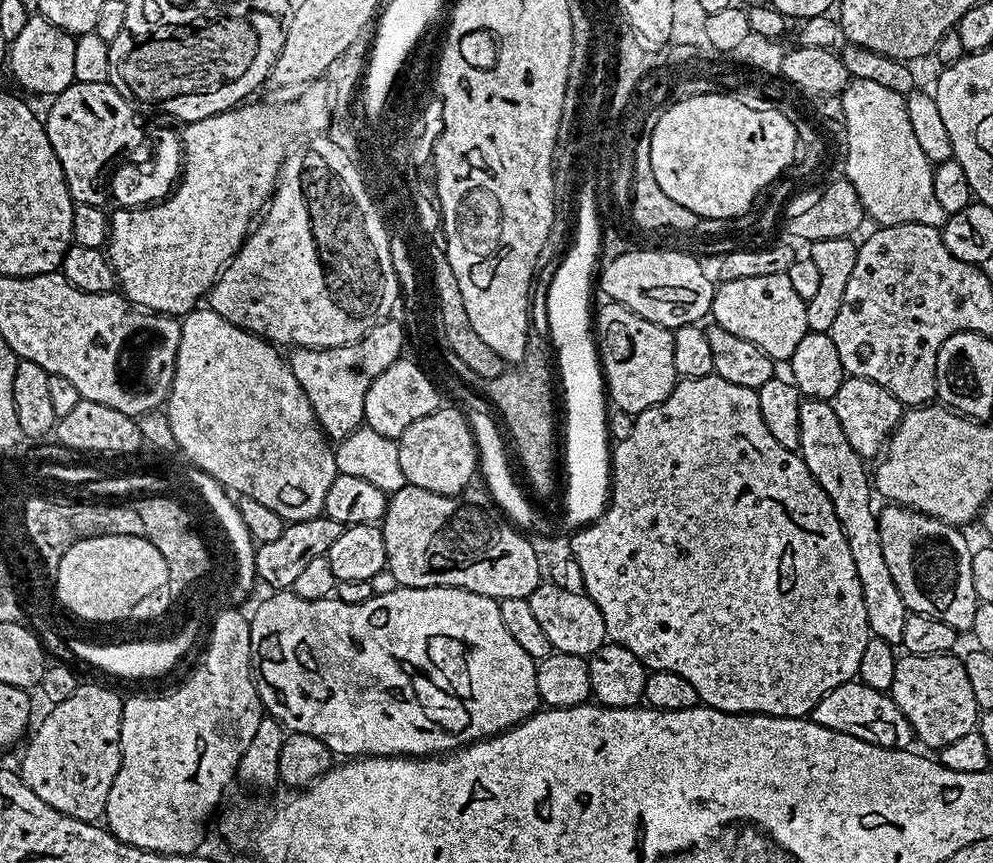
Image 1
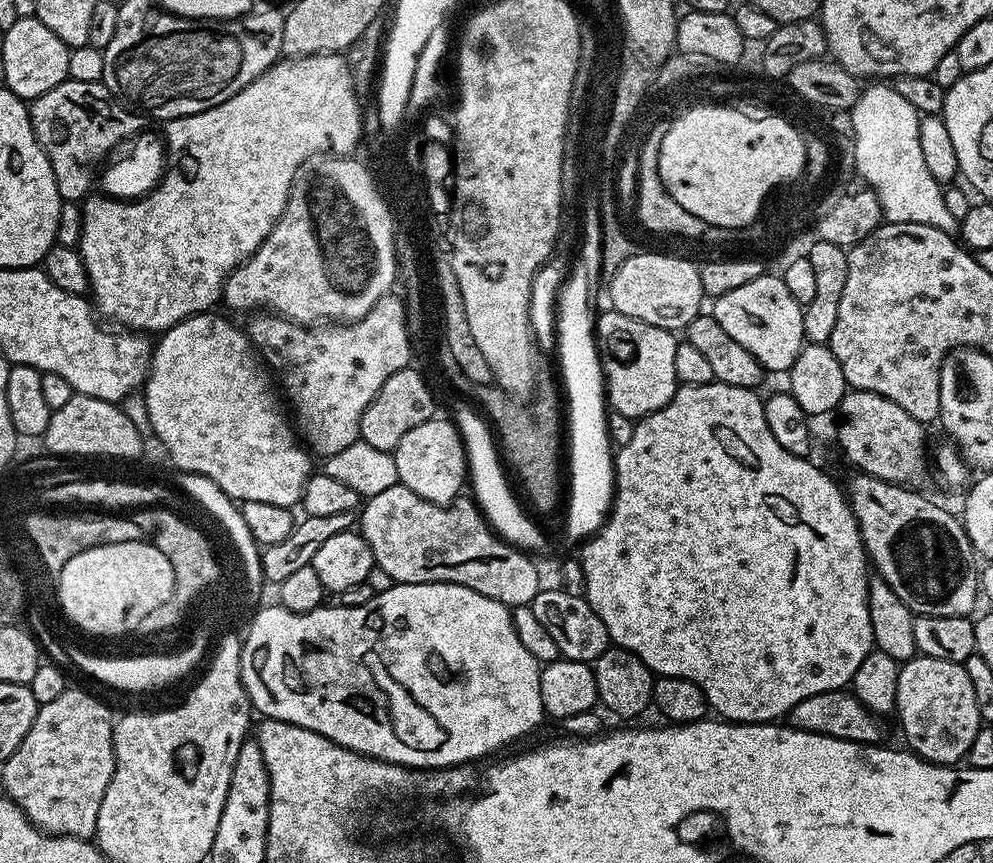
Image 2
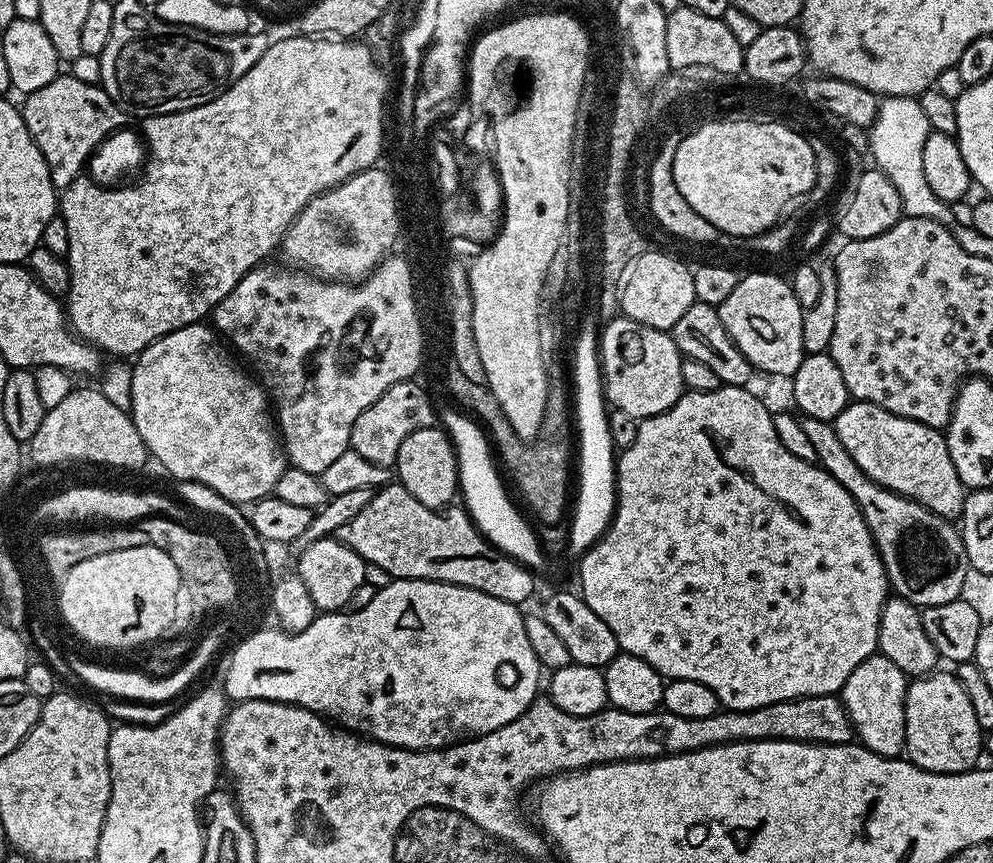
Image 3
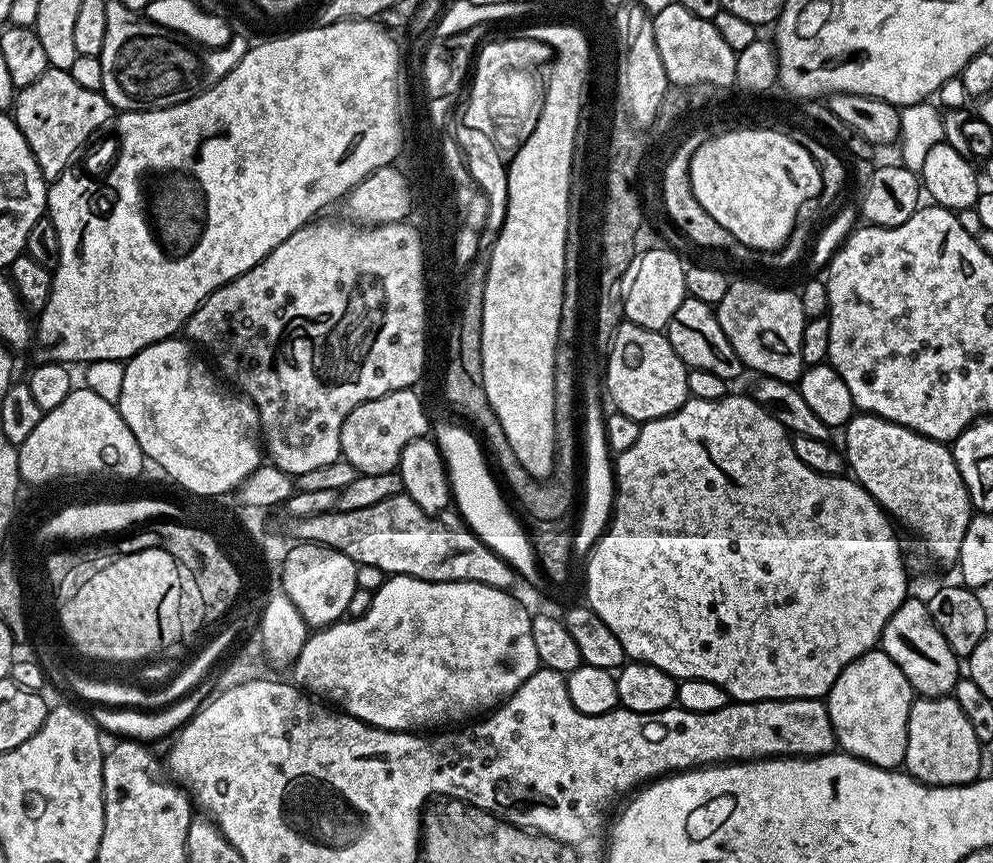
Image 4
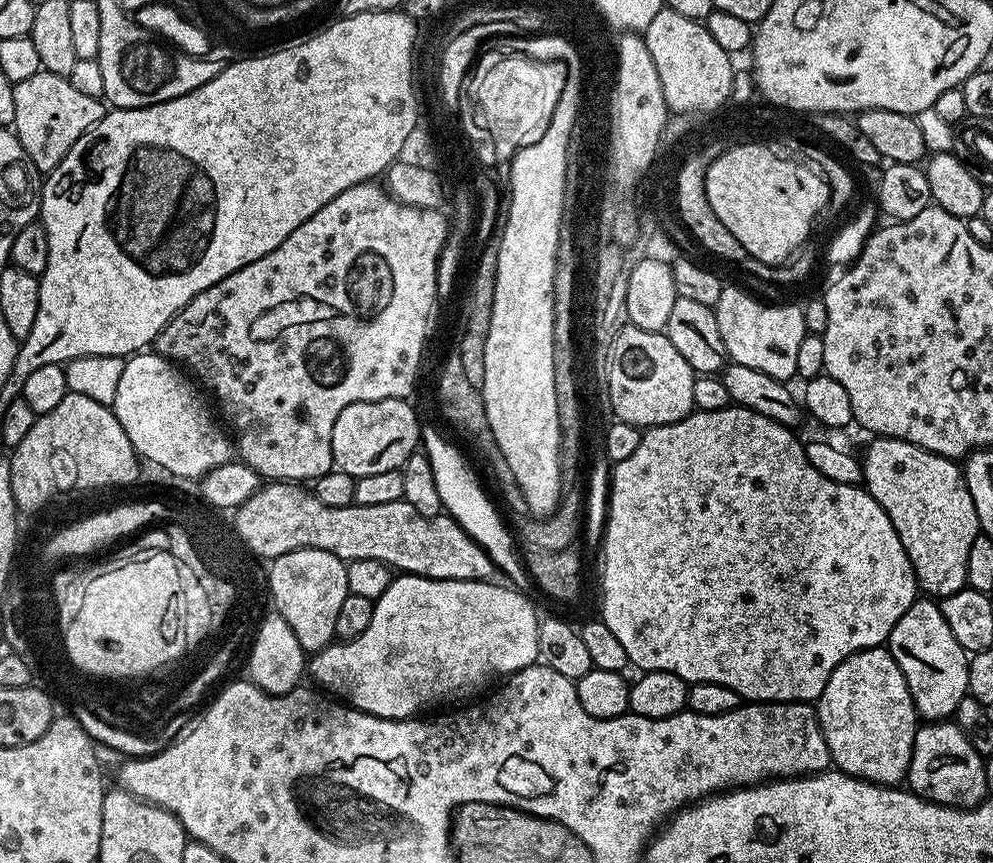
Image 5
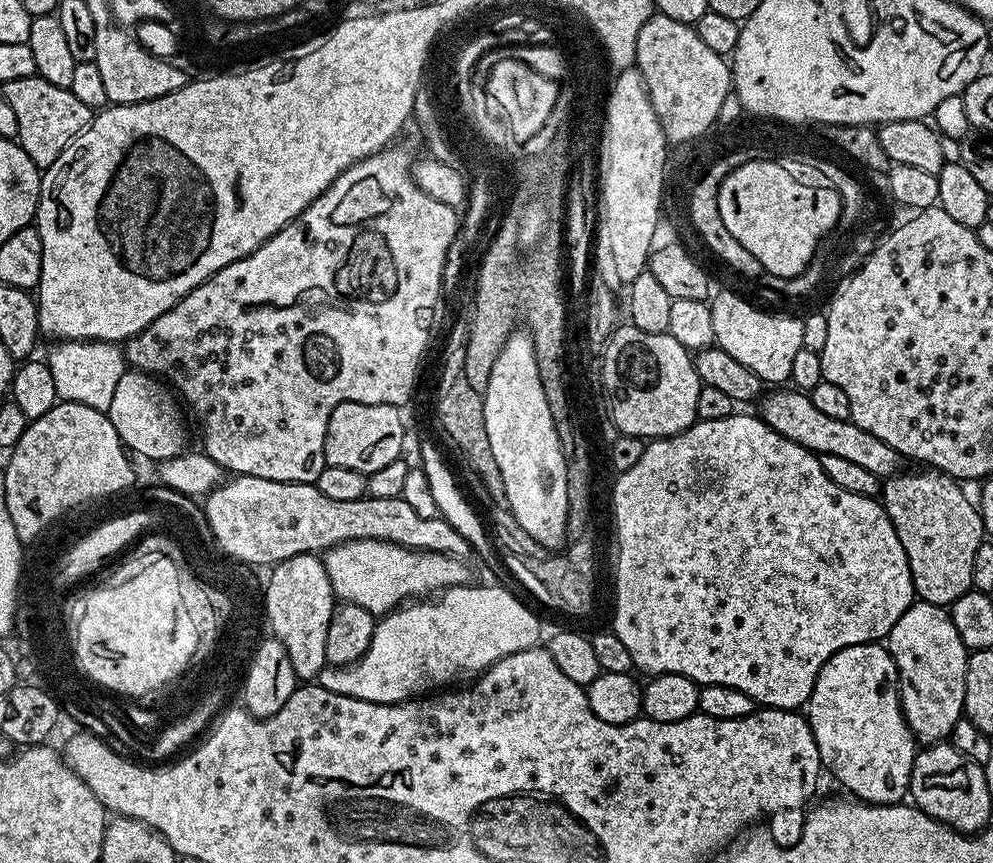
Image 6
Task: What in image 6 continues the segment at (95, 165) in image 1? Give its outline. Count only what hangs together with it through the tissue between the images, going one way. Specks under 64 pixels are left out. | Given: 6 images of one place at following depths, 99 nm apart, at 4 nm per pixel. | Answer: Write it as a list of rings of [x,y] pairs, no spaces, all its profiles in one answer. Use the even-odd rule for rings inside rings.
[[[41,76],[14,78],[14,82],[3,82],[2,90],[6,94],[6,102],[10,102],[14,115],[18,117],[16,140],[26,150],[26,154],[30,154],[30,158],[36,163],[37,168],[41,170],[51,166],[58,158],[58,154],[62,154],[62,150],[66,150],[66,146],[70,146],[70,142],[74,142],[74,138],[81,136],[92,122],[94,109],[86,106],[86,102],[82,102],[79,98],[74,98],[70,89],[54,86],[54,82],[46,82],[46,78]]]

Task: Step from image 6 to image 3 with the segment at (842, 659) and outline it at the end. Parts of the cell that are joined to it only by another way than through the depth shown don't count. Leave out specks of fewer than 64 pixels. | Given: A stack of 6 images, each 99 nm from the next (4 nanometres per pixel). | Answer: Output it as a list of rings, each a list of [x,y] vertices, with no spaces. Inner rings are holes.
[[[879,654],[868,656],[846,678],[838,695],[863,747],[879,756],[899,757],[906,742],[906,690],[909,677],[890,658]]]

